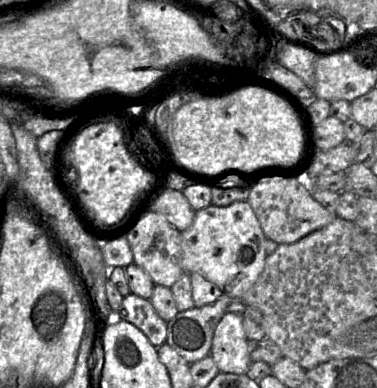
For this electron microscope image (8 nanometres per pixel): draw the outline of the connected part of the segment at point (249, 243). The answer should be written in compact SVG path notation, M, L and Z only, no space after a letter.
M235 201L228 206L210 205L197 210L192 225L181 232L182 268L184 273L196 272L217 285L223 294L240 299L256 282L266 260L266 237L247 201Z

